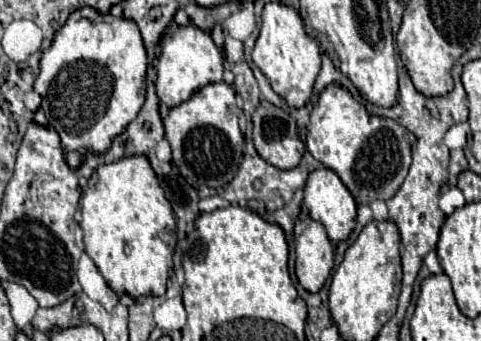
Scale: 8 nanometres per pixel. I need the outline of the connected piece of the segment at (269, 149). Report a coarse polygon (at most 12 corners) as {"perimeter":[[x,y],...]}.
{"perimeter":[[286,109],[252,115],[254,147],[276,169],[294,169],[306,147]]}

